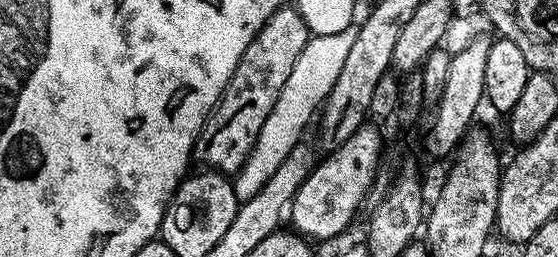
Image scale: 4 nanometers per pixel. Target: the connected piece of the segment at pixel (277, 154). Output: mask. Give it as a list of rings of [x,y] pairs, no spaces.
[[[350,25],[340,32],[309,37],[278,96],[278,104],[274,104],[270,116],[266,116],[266,124],[262,124],[262,132],[258,132],[258,140],[250,156],[244,162],[244,167],[235,175],[236,196],[241,203],[256,195],[262,184],[266,184],[266,180],[274,176],[282,160],[286,160],[292,149],[301,143],[303,138],[300,137],[303,136],[308,121],[317,117],[325,98],[334,88],[334,80],[338,80],[338,72],[342,72],[342,64],[346,64],[346,55],[354,45],[356,31],[357,27]]]

